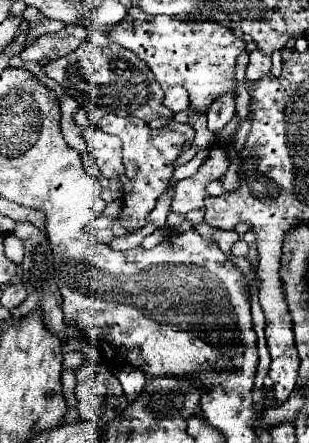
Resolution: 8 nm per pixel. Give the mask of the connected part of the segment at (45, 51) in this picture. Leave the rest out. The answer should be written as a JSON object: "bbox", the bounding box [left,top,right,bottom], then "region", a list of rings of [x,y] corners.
{"bbox":[21,25,87,63],"region":[[[65,25],[57,33],[41,35],[37,41],[21,51],[21,59],[31,63],[31,61],[41,61],[41,59],[59,59],[63,55],[69,55],[75,47],[79,47],[85,41],[87,33],[83,25]]]}

